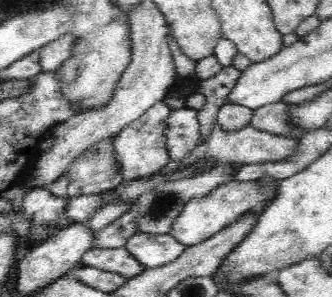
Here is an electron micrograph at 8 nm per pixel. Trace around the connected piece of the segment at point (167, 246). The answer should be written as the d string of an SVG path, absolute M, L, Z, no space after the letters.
M134 233L126 241L125 248L140 264L150 269L174 262L188 247L169 235L153 237L150 233Z

